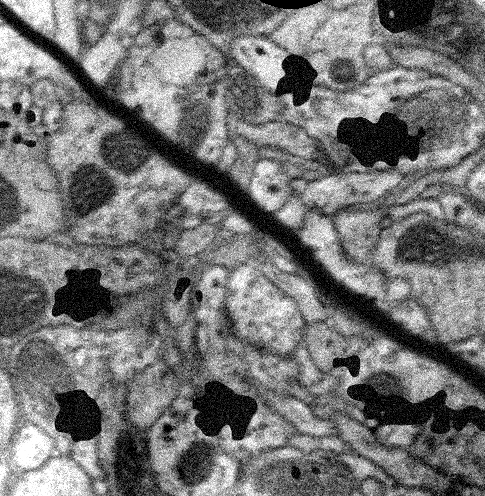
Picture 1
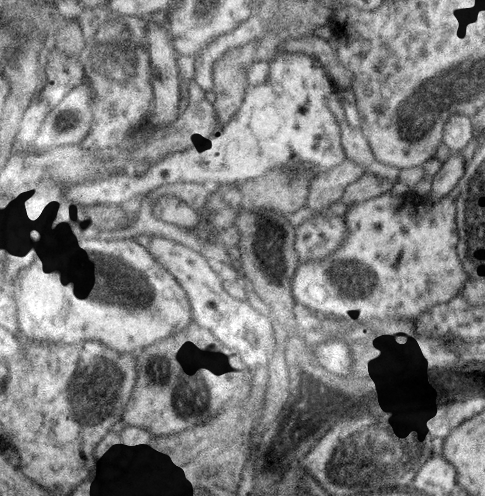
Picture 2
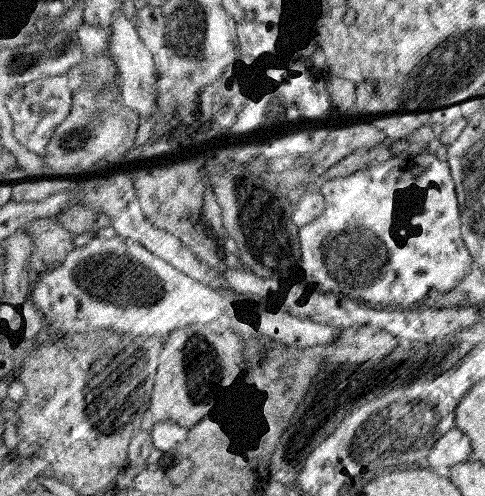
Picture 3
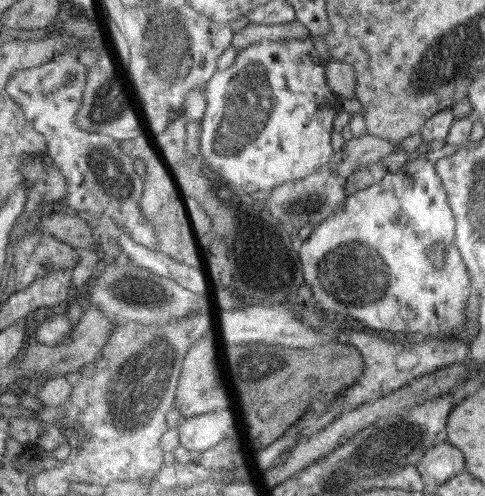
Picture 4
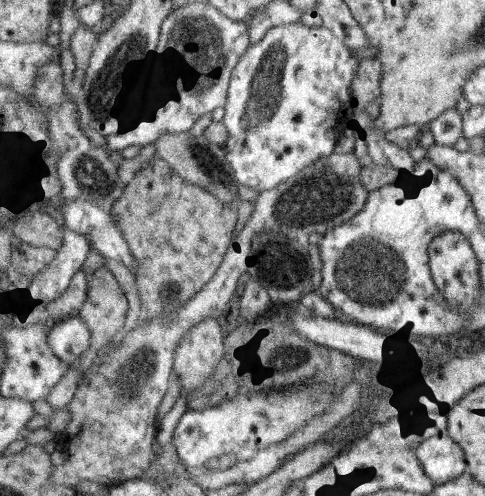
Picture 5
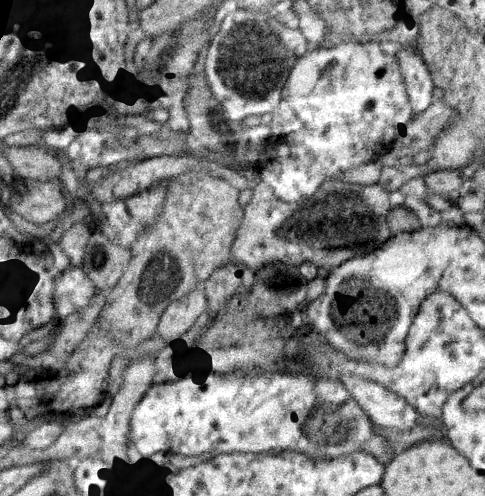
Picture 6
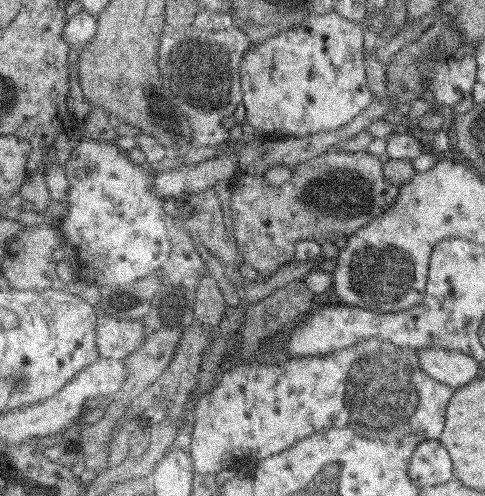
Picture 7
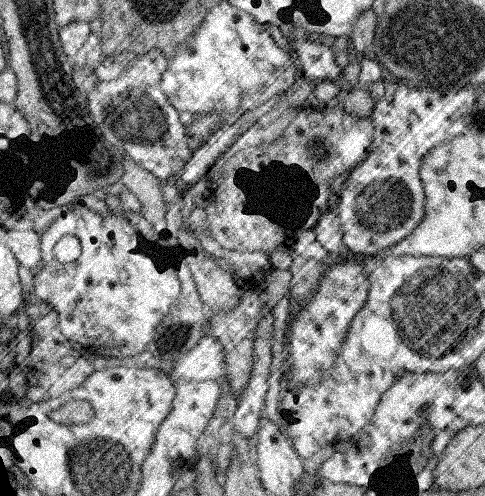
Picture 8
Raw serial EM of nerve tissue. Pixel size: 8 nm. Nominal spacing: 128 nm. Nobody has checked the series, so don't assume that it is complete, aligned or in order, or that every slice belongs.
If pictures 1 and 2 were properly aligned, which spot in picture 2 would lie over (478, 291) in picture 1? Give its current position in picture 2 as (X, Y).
(280, 1)

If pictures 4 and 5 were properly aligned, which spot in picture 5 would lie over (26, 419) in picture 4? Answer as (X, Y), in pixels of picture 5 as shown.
(13, 423)

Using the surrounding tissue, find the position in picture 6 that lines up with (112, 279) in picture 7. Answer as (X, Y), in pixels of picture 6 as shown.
(109, 240)

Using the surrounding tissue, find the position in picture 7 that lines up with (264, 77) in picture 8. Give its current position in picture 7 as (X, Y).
(338, 104)

